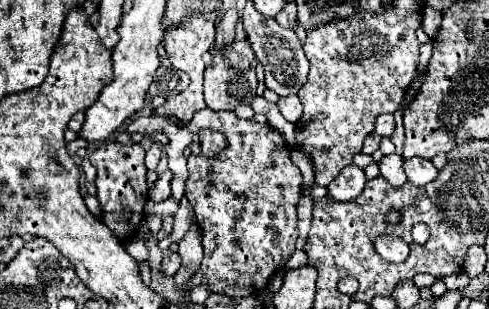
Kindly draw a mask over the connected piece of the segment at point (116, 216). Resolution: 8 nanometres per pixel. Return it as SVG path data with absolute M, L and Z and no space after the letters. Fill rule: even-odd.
M103 142L89 160L97 170L95 186L97 200L101 204L99 220L109 226L109 230L119 238L121 244L131 242L137 236L141 222L145 220L145 202L147 202L147 182L145 182L145 150L141 144L123 146L119 142Z

